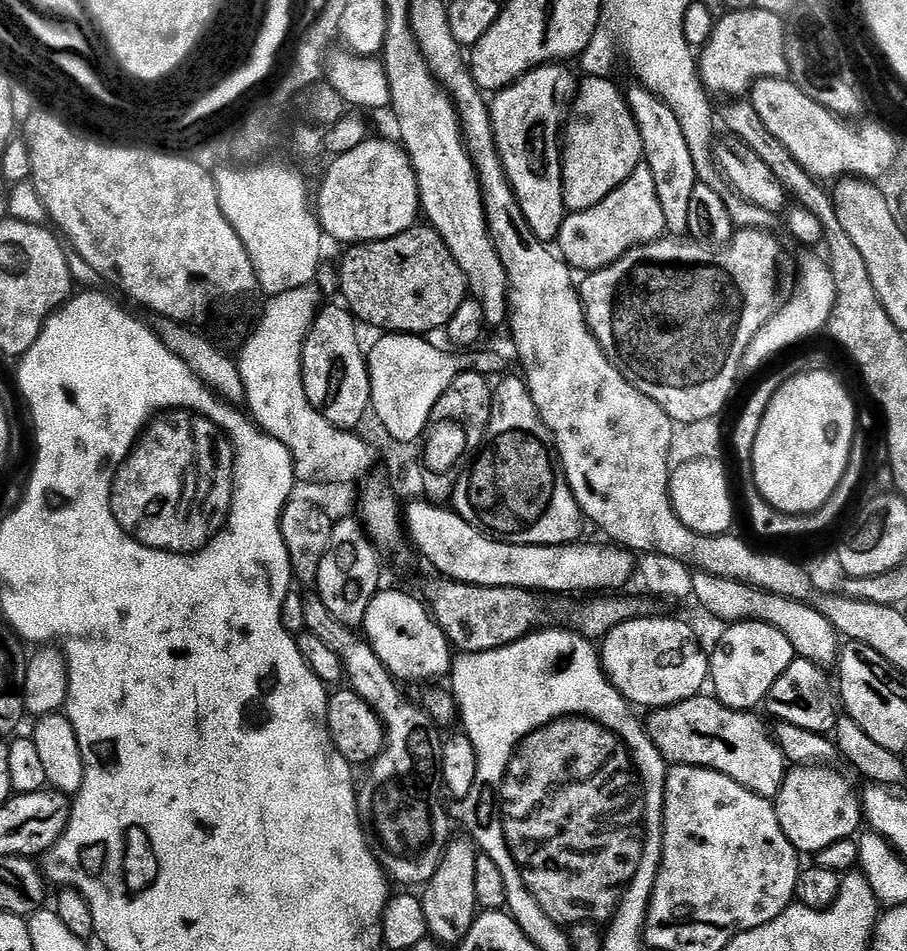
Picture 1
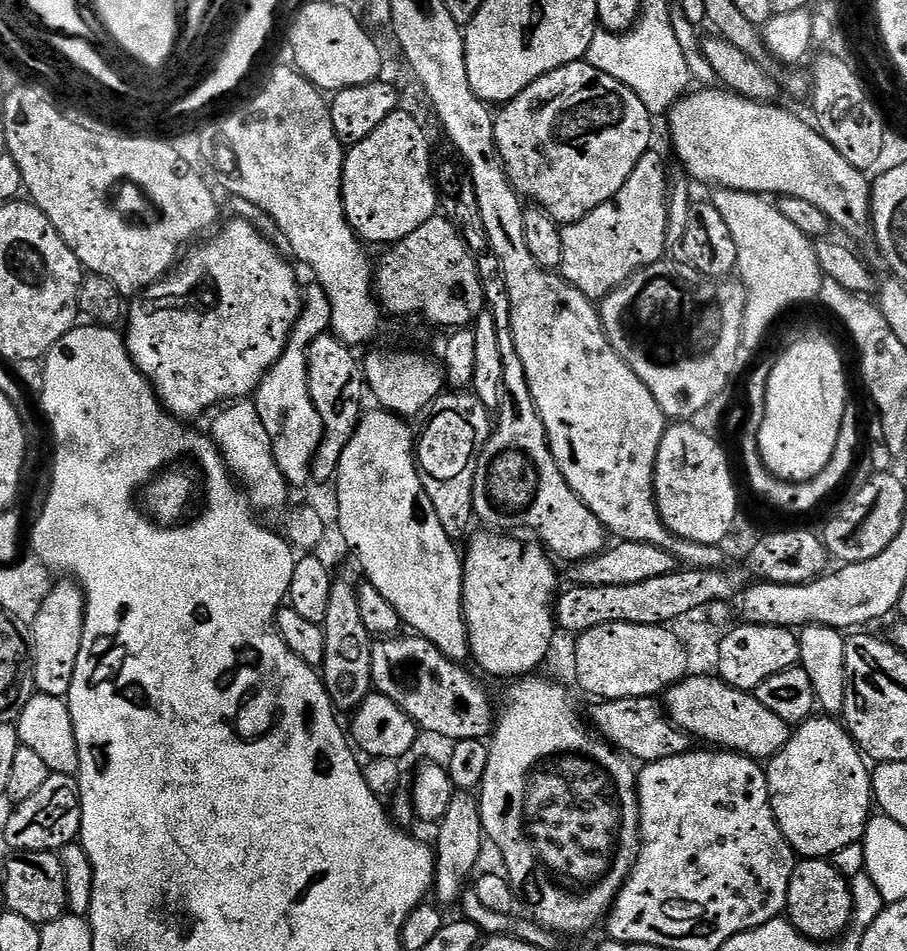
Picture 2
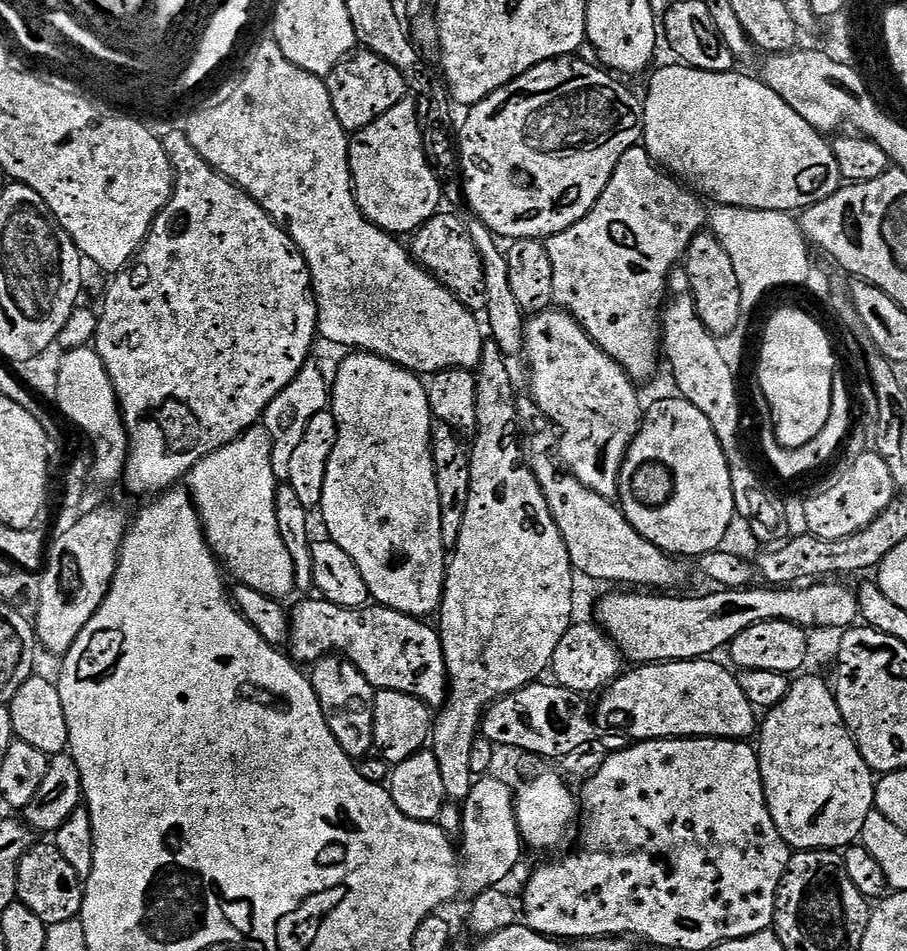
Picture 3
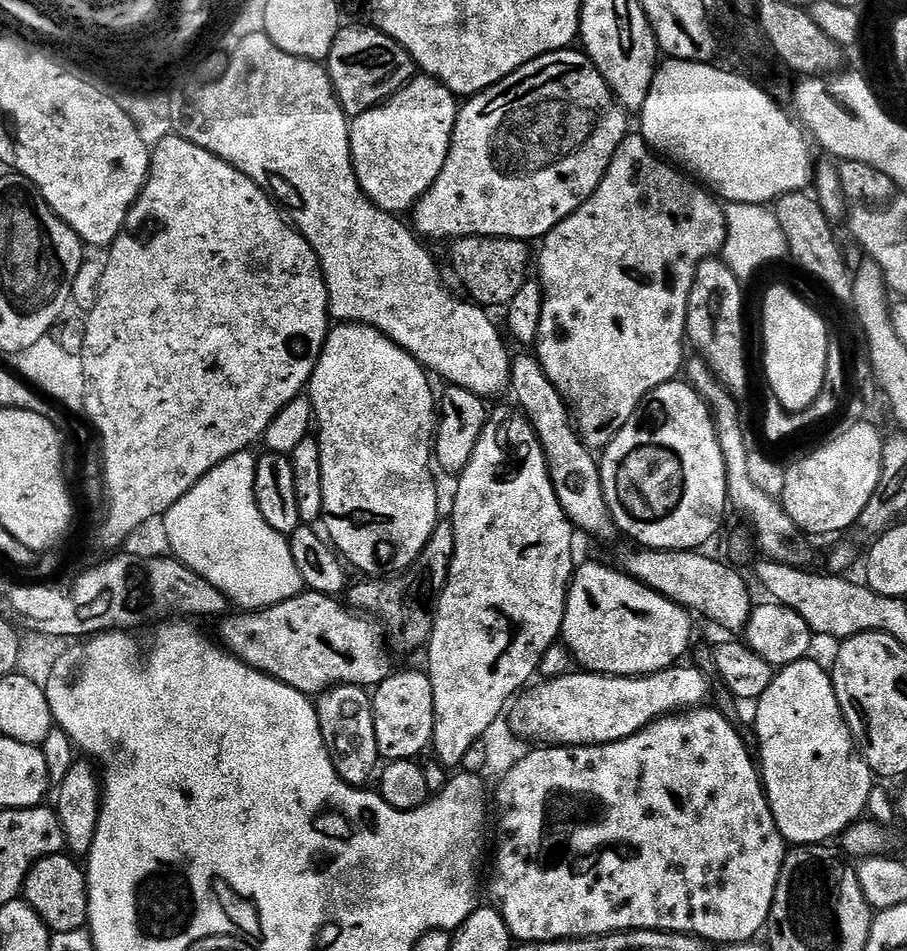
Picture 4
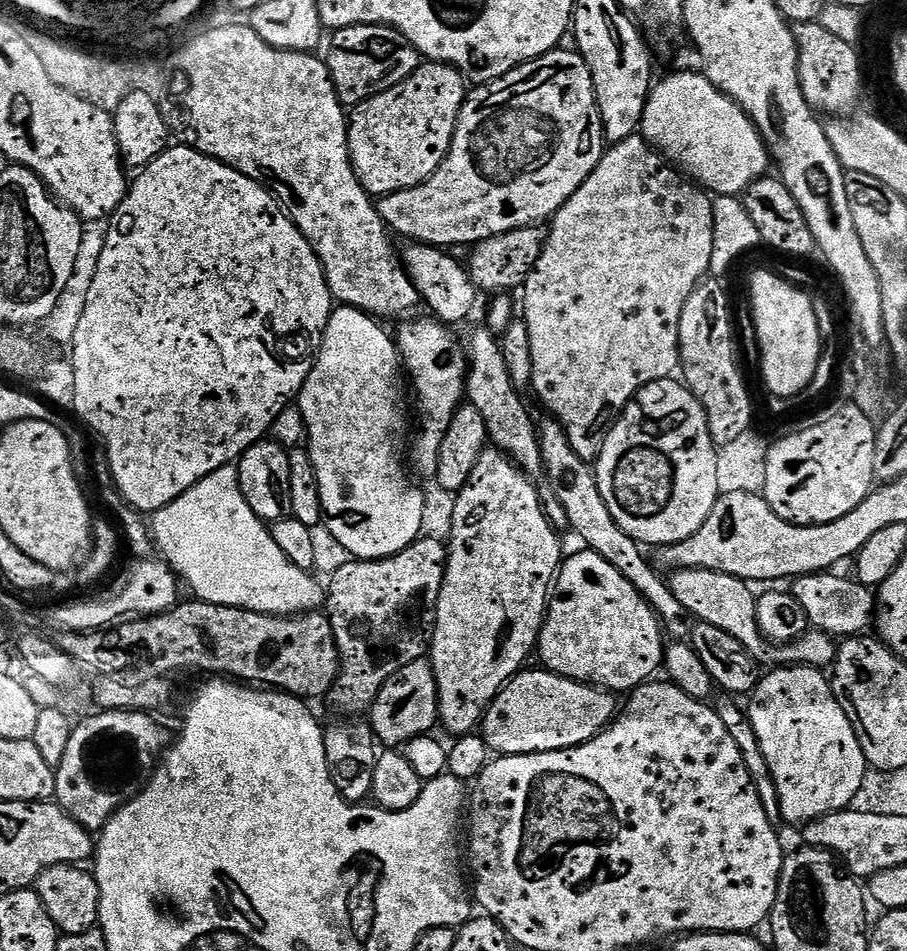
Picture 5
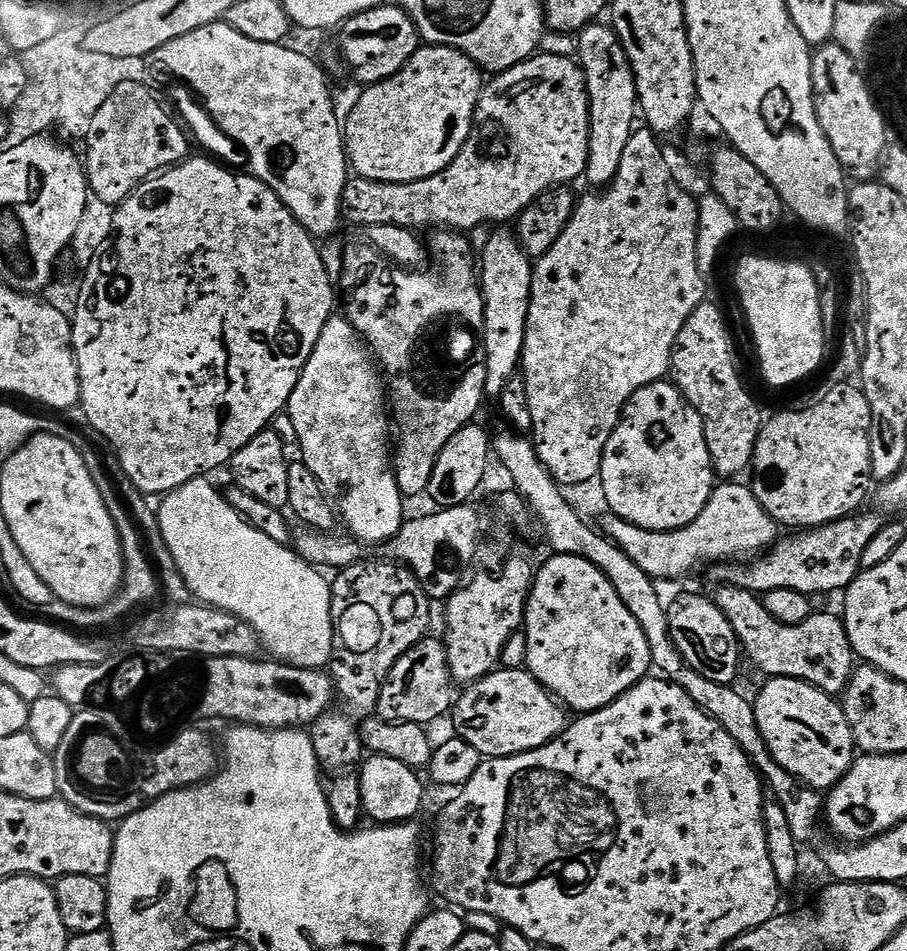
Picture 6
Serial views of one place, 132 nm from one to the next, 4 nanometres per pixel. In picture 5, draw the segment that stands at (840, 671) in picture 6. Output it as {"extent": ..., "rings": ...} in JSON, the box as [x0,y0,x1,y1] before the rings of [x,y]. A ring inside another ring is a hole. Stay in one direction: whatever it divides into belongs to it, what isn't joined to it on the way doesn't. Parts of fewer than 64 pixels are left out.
{"extent":[670,568,838,670],"rings":[[[682,568],[671,573],[670,583],[674,590],[674,598],[678,598],[678,602],[682,602],[682,606],[688,611],[689,617],[710,626],[718,626],[718,630],[726,630],[726,634],[738,638],[738,642],[742,642],[745,650],[761,665],[803,666],[821,670],[835,665],[838,644],[827,632],[809,630],[804,635],[799,636],[798,639],[791,640],[789,644],[777,644],[767,640],[760,633],[758,618],[756,617],[757,593],[751,592],[748,589],[751,587],[745,581],[714,570]]]}

